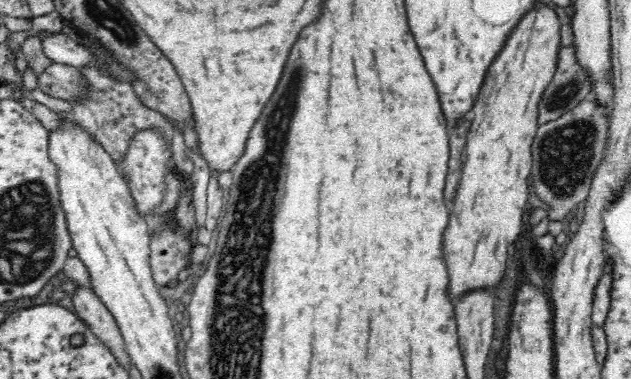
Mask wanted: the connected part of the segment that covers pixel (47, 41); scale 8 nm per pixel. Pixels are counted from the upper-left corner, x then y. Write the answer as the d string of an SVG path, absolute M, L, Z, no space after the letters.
M49 32L38 38L40 38L43 52L52 62L72 65L80 69L85 65L91 65L93 61L93 57L81 47L80 43L75 42L63 32Z

